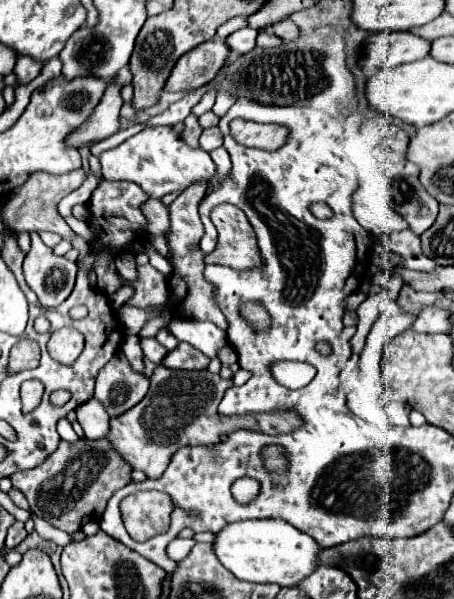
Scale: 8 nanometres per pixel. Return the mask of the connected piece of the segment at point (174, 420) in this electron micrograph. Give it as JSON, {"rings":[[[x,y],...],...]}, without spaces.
{"rings":[[[157,365],[151,375],[149,395],[125,415],[111,419],[107,441],[133,469],[141,469],[149,479],[159,479],[179,447],[221,443],[219,437],[227,433],[227,425],[217,413],[217,405],[231,385],[231,379],[209,371],[171,371]]]}

